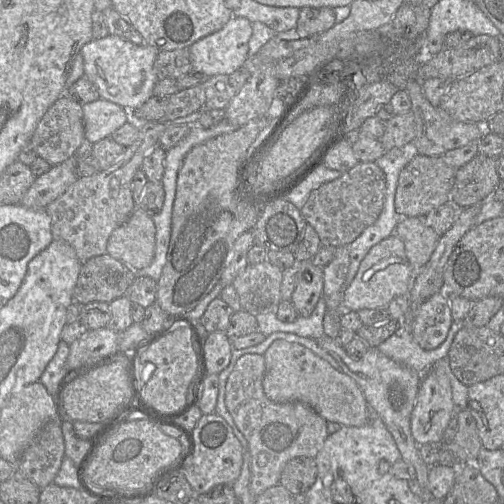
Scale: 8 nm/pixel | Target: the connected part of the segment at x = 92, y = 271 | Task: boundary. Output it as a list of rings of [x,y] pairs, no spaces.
[[[108,254],[93,257],[83,263],[73,301],[86,305],[92,302],[107,302],[125,296],[136,279],[136,272]]]

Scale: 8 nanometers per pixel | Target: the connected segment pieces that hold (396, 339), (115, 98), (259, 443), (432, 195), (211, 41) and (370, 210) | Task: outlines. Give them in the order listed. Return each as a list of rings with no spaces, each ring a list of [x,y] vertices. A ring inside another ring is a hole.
[[[412,306],[409,307],[404,317],[396,320],[399,323],[399,328],[377,349],[385,356],[414,370],[419,375],[423,375],[437,361],[447,356],[456,333],[465,326],[464,320],[454,320],[446,340],[436,349],[426,350],[414,340],[411,334]]]
[[[113,34],[100,39],[93,38],[80,49],[84,75],[94,84],[100,98],[133,109],[153,95],[153,88],[159,79],[154,68],[157,53],[158,50],[153,46],[137,45]]]
[[[243,355],[229,375],[225,392],[226,407],[249,445],[250,491],[253,496],[278,485],[283,469],[291,459],[315,458],[328,436],[328,422],[307,404],[277,403],[270,400],[263,390],[264,374],[263,355]]]
[[[416,154],[400,172],[394,206],[403,218],[426,216],[432,210],[450,203],[450,193],[458,168],[447,165],[442,156]]]
[[[233,15],[220,30],[189,47],[192,69],[209,77],[233,73],[248,58],[251,35],[251,21]]]
[[[359,162],[340,178],[313,190],[300,212],[317,232],[322,246],[348,246],[379,218],[386,189],[385,173],[376,162]]]

